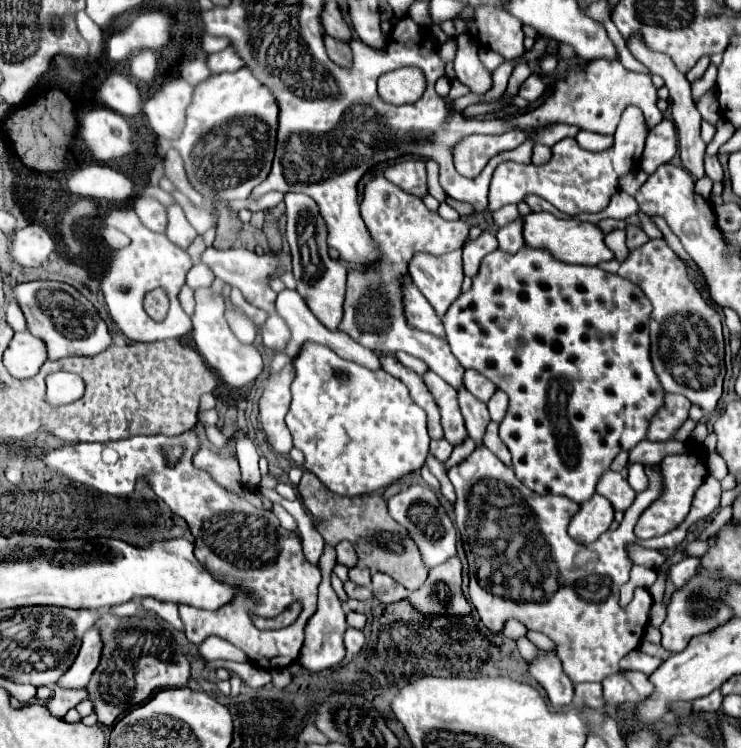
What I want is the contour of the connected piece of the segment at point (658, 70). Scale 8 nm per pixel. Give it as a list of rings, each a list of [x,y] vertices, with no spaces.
[[[632,35],[628,41],[626,41],[628,49],[632,51],[632,55],[644,63],[650,73],[654,75],[660,75],[664,79],[664,85],[670,89],[670,101],[672,101],[672,119],[676,123],[676,129],[678,129],[678,153],[680,153],[680,159],[682,159],[682,165],[684,169],[688,169],[696,179],[704,177],[704,149],[706,149],[706,143],[700,139],[700,113],[692,101],[692,89],[684,77],[684,73],[680,73],[676,69],[676,65],[672,65],[672,61],[668,61],[668,57],[664,57],[662,53],[652,53],[648,51],[648,47],[640,41],[640,35]]]

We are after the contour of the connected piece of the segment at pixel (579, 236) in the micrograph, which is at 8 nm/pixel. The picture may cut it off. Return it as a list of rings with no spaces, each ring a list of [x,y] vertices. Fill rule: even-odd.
[[[530,213],[524,217],[524,239],[530,247],[544,247],[564,263],[598,265],[614,259],[614,253],[604,243],[604,233],[600,227],[580,219],[556,219],[552,213]]]

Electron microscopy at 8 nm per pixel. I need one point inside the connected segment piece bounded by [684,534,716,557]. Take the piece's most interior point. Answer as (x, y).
(696, 548)

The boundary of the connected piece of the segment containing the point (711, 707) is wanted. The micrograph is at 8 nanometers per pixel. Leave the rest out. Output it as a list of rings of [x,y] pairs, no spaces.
[[[716,689],[716,691],[712,691],[710,695],[694,701],[692,705],[694,705],[694,711],[700,711],[700,713],[702,713],[702,711],[718,711],[720,705],[722,705],[722,693]]]

